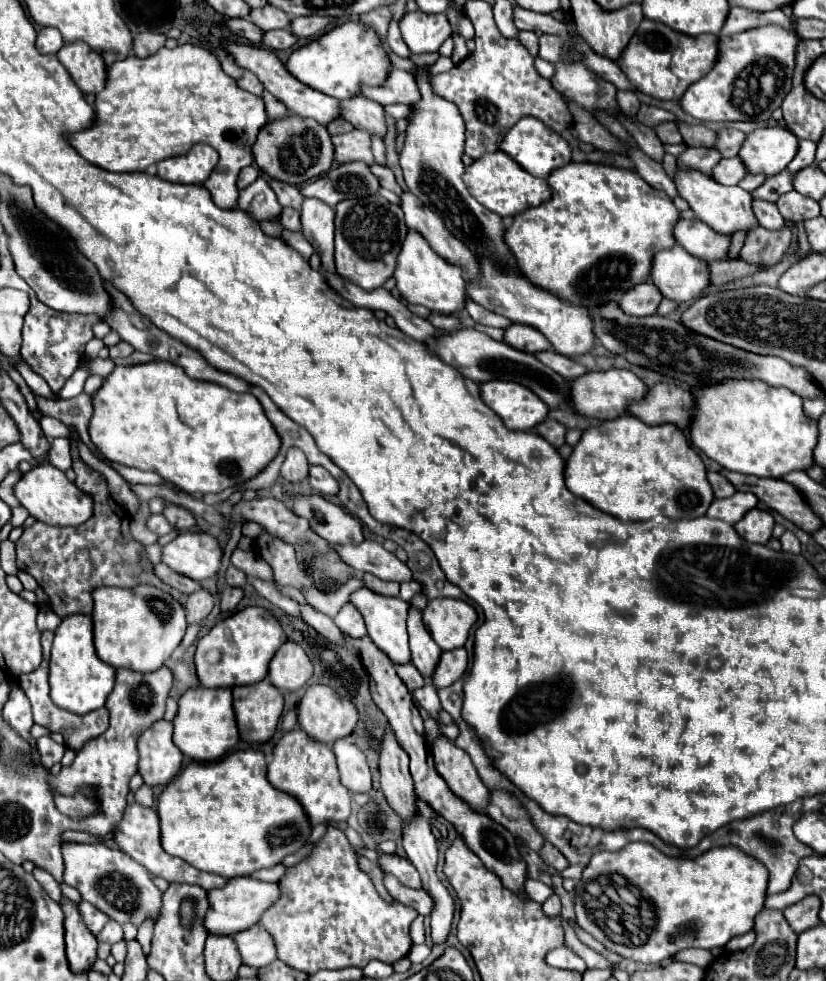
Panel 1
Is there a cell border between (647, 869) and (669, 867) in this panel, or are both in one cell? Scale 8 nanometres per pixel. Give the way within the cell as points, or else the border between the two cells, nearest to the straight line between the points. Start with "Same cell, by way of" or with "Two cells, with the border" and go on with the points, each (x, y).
Same cell, by way of (658, 869)

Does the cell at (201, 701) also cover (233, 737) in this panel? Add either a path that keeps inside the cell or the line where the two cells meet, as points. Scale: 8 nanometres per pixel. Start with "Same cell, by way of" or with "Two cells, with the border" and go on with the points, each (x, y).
Same cell, by way of (214, 724)

